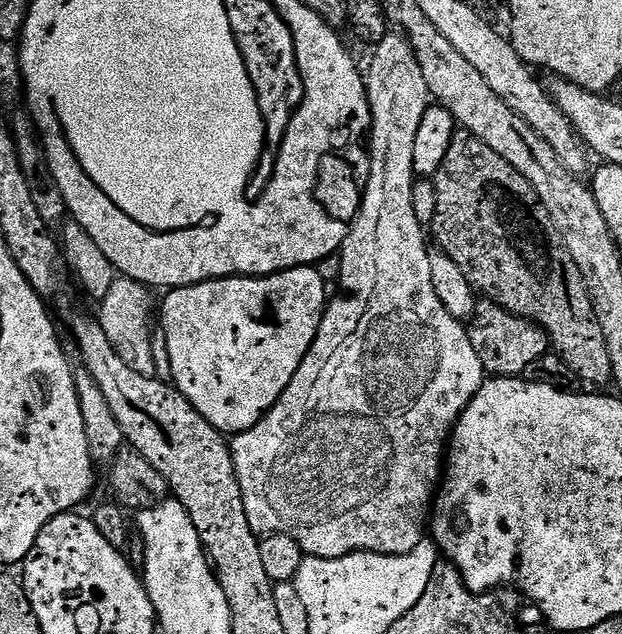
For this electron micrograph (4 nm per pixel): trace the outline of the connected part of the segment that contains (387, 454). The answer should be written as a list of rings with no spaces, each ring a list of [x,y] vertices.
[[[388,32],[387,37],[381,39],[379,45],[374,46],[372,53],[375,54],[371,57],[371,66],[365,69],[367,98],[371,108],[369,134],[371,166],[367,186],[363,192],[363,202],[359,204],[359,214],[351,222],[339,253],[341,259],[341,275],[337,282],[339,294],[328,300],[327,310],[323,312],[321,319],[321,327],[313,339],[313,347],[309,347],[305,359],[301,359],[301,367],[297,367],[297,375],[293,375],[281,399],[277,399],[274,407],[252,429],[234,434],[229,441],[233,467],[241,487],[249,527],[253,527],[257,535],[280,533],[295,537],[306,556],[325,559],[337,559],[350,553],[405,555],[425,539],[429,514],[432,512],[435,495],[441,484],[441,470],[445,465],[451,431],[485,380],[483,364],[481,359],[477,359],[477,351],[473,351],[473,343],[467,334],[467,325],[449,315],[441,299],[437,299],[437,291],[433,291],[433,279],[429,272],[429,241],[425,236],[424,225],[417,221],[417,216],[413,213],[412,196],[417,180],[413,167],[413,142],[417,139],[421,118],[424,117],[429,104],[425,75],[421,75],[421,67],[417,64],[417,57],[413,55],[413,47],[407,42],[407,38],[398,32]]]

